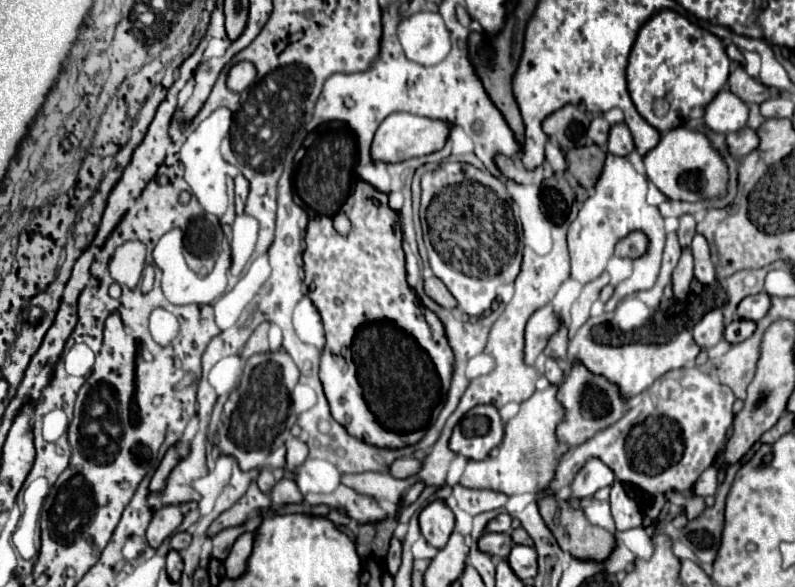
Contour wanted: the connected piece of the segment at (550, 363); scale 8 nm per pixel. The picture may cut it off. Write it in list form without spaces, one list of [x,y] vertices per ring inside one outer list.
[[[547,358],[547,364],[545,364],[545,376],[547,376],[547,380],[549,380],[551,384],[559,384],[559,382],[563,380],[563,370],[561,370],[561,366],[559,366],[557,360]]]

